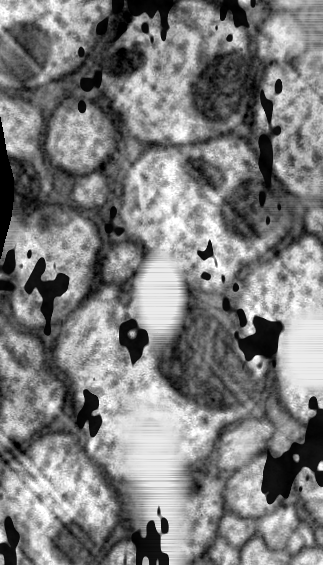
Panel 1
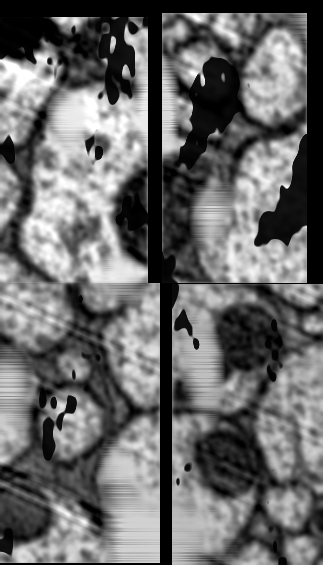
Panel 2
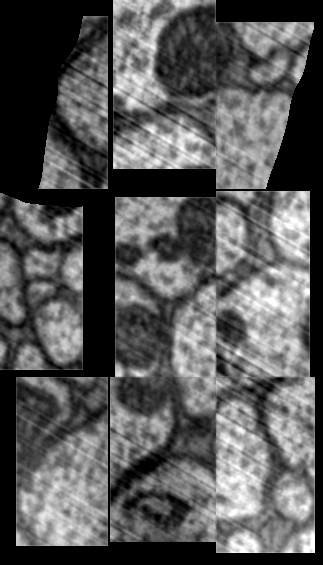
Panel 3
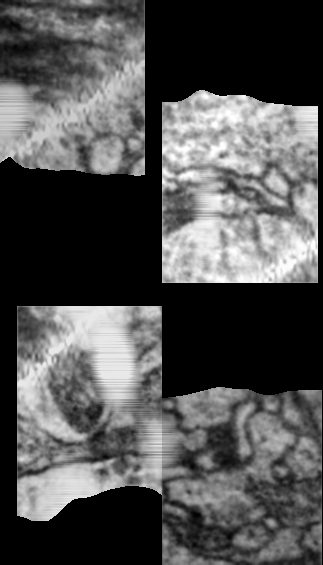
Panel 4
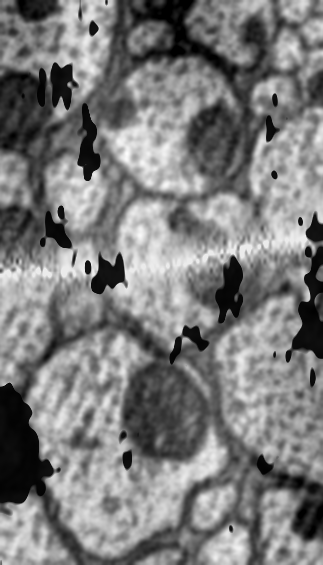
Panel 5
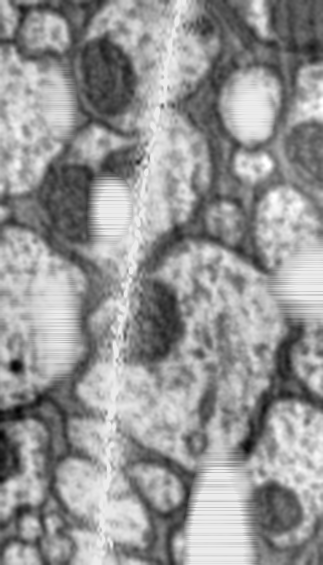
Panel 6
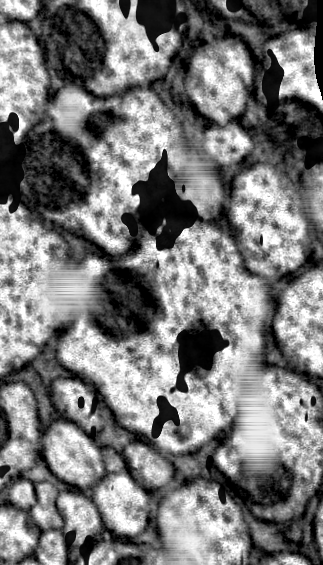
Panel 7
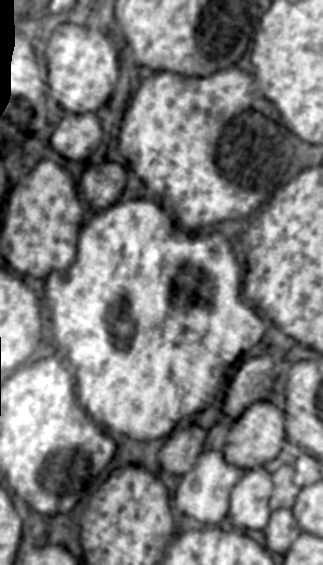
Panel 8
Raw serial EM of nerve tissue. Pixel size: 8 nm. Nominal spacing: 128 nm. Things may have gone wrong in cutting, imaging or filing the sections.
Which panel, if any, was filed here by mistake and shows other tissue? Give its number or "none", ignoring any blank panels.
4

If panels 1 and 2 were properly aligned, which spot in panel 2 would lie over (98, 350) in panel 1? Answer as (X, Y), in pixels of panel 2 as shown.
(60, 223)

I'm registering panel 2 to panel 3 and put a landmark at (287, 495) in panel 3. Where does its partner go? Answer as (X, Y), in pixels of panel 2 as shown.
(87, 303)

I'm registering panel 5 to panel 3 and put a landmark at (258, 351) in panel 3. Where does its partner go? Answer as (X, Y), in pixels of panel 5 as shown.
(154, 104)

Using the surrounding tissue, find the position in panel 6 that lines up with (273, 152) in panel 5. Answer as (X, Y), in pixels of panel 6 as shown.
(46, 92)

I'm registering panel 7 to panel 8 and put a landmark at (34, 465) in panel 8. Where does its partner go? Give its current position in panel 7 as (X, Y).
(295, 466)

